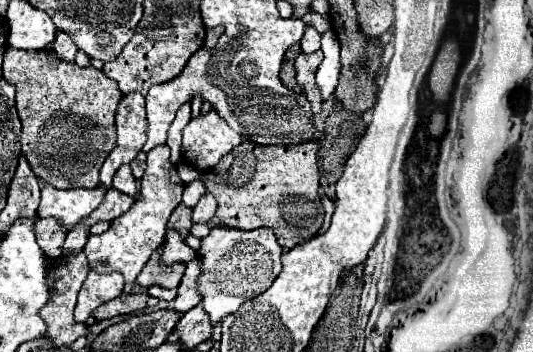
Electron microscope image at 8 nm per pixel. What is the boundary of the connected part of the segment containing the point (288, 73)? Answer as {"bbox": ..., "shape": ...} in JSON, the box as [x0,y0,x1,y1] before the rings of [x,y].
{"bbox":[280,43,302,95],"shape":[[[296,43],[286,55],[284,55],[284,65],[282,65],[282,71],[280,71],[280,81],[288,87],[288,89],[292,89],[294,93],[300,93],[302,95],[302,87],[298,85],[298,83],[294,83],[296,79],[294,79],[294,75],[296,75],[296,71],[294,71],[294,59],[300,55],[300,45]]]}

